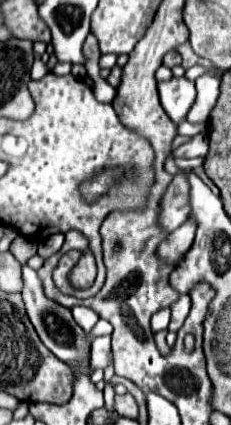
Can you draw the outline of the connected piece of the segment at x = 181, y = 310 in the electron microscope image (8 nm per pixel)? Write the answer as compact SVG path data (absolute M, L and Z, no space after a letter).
M181 295L177 303L171 305L171 323L169 323L169 331L179 331L183 321L187 319L189 315L189 309L191 309L191 297L189 295Z

